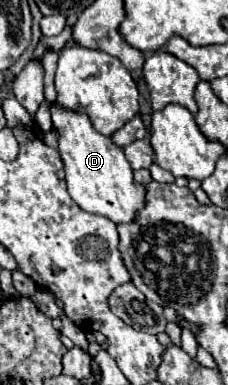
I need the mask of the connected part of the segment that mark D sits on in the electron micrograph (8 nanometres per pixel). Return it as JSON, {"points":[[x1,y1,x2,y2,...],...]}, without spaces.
{"points":[[56,104,52,110,52,126,58,130,58,150,64,160,68,192,72,200,86,212,106,216,114,224,136,220,136,212,146,206,146,188,132,176,132,168,124,152,108,138,96,132,86,114,66,112]]}

